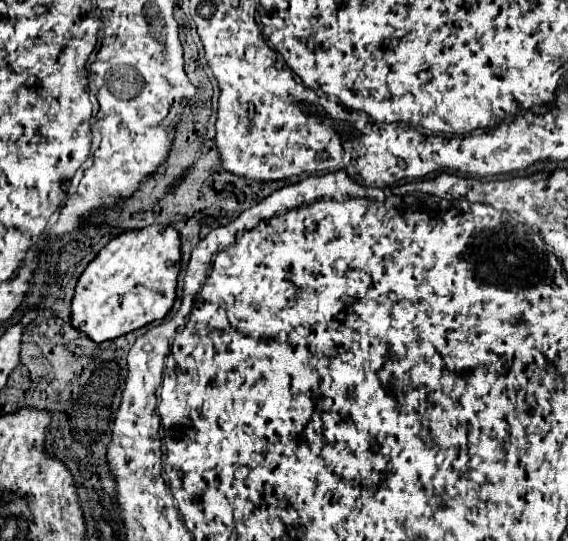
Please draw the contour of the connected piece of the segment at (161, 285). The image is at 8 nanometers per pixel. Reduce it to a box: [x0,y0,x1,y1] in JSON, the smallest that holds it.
[72,226,180,342]

